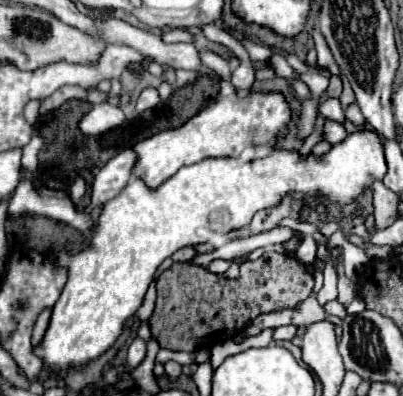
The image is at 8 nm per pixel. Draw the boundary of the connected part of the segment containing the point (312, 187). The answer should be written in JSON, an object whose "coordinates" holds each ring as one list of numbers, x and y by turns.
{"coordinates":[[359,130,359,132,355,132,355,134,349,134,341,144,333,146,331,152,325,156,323,162,315,160,313,156,307,156,307,162,299,162,297,152,293,152,293,150,273,150,273,152,269,152,267,156,255,158,253,162,245,162,245,164,239,164,235,158,207,158,207,160,197,162,197,164,193,164,193,166,183,166,175,176,171,176,167,182,163,182,157,190,149,190,143,180,139,180,139,178,133,180,133,178,131,178,131,180,127,182,125,190,117,196,117,200,111,200,111,202,107,202,107,204,103,206,99,224,97,224,95,230,93,230,93,240,91,240,91,244,89,244,87,250,83,250,83,252,79,252,79,254,69,254,69,252,57,252,57,254,53,254,57,266,69,268,69,280,67,280,67,284,65,284,65,288,63,288,63,292,61,292,61,298,59,298,57,304,53,306,53,314,51,314,51,320,49,320,49,326,47,326,47,332,45,332,43,340,41,340,37,346,33,346,33,354,43,360,43,364,51,370,51,374,59,374,59,372,65,372,65,370,69,370,69,368,75,368,75,370,85,368,91,360,97,360,103,352,107,352,109,348,113,348,113,344,117,342,117,338,123,334,123,324,125,324,125,322,137,312,137,308,141,306,143,296,145,296,145,292,147,292,147,288,149,288,149,284,151,284,151,280,153,280,153,276,155,276,155,272,157,272,157,268,159,268,159,264,161,264,165,258,169,258,175,250,179,250,179,248,183,248,183,246,195,246,195,244,207,242,213,234,225,234,225,232,231,230,231,228,241,228,241,226,249,224,255,212,259,212,259,210,263,210,263,208,269,208,269,206,277,206,279,200,281,200,285,194,295,194,295,196,299,196,299,198,303,198,303,200,307,200,307,202,309,202,309,198,315,198,315,200,323,200,323,202,327,202,327,204,335,204,335,202,339,202,339,204,351,204,351,202,355,202,355,200,361,196,363,188,373,182,373,178,381,180,381,178,385,176,385,172,387,172,387,164,385,164,385,158,383,158,383,140,381,140,381,136,377,136,373,130]]}

